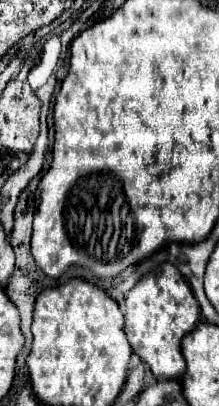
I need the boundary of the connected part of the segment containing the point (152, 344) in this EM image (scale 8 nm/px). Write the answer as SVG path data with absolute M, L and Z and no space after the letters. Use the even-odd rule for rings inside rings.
M164 263L158 271L146 273L126 295L126 335L132 351L150 367L150 371L160 379L178 379L186 371L186 361L180 353L180 341L190 333L200 319L200 305L188 281L180 271Z

